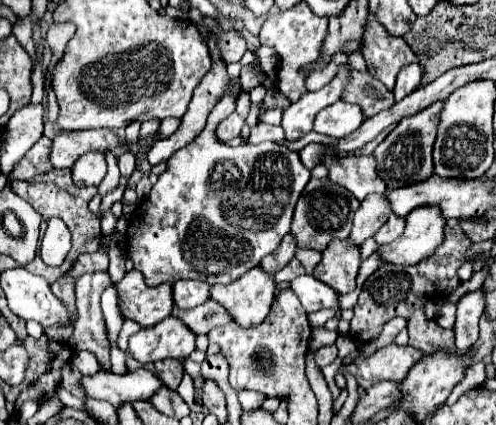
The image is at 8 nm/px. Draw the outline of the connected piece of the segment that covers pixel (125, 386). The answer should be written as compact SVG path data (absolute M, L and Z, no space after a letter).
M137 369L127 375L99 371L91 377L81 377L81 387L89 399L103 399L119 407L127 401L147 401L161 387L161 381L147 369Z

